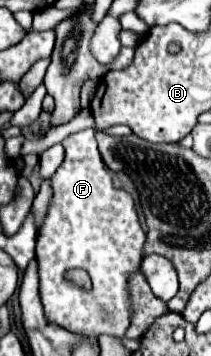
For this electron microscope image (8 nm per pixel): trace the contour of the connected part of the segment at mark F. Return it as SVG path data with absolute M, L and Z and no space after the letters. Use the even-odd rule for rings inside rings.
M84 129L74 135L68 135L62 145L66 149L66 157L58 171L52 175L52 201L48 205L48 213L38 229L36 237L36 261L40 275L40 297L44 305L46 319L62 325L72 333L84 335L124 335L130 325L130 303L128 303L128 277L140 267L142 261L142 245L146 233L140 227L134 199L126 191L118 191L112 187L112 179L100 159L94 129ZM68 269L86 269L92 279L92 289L82 291L78 285L68 281L64 273Z

